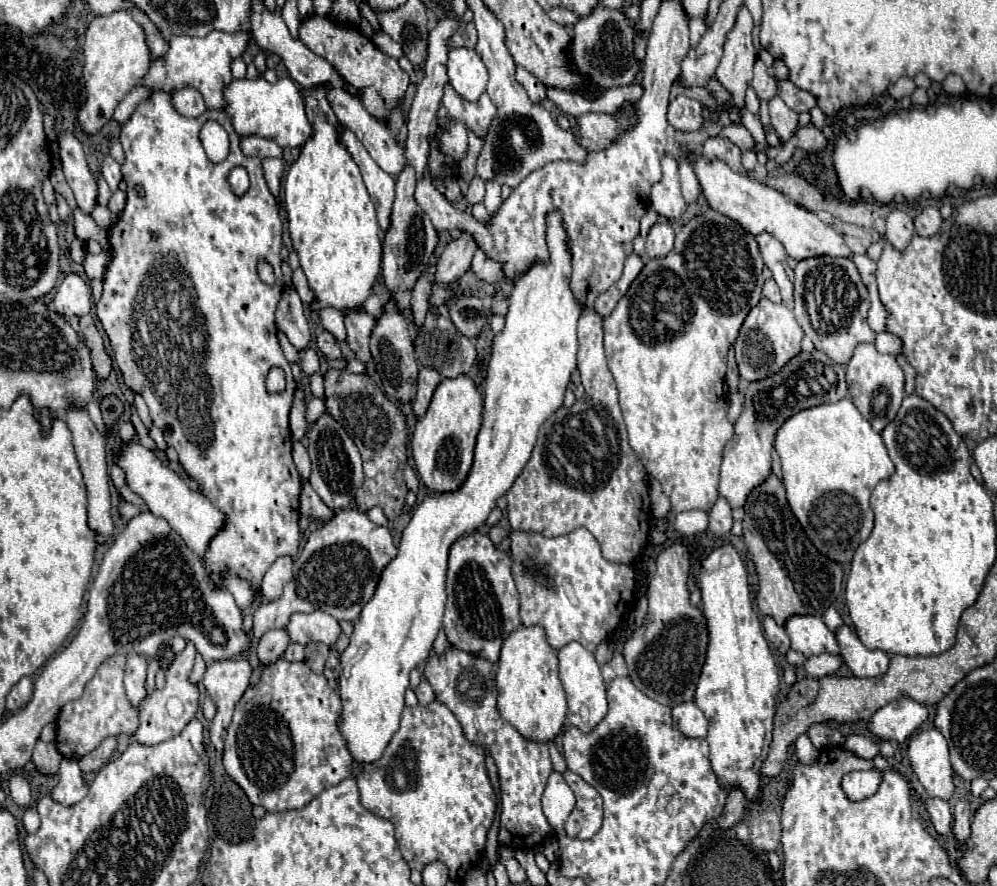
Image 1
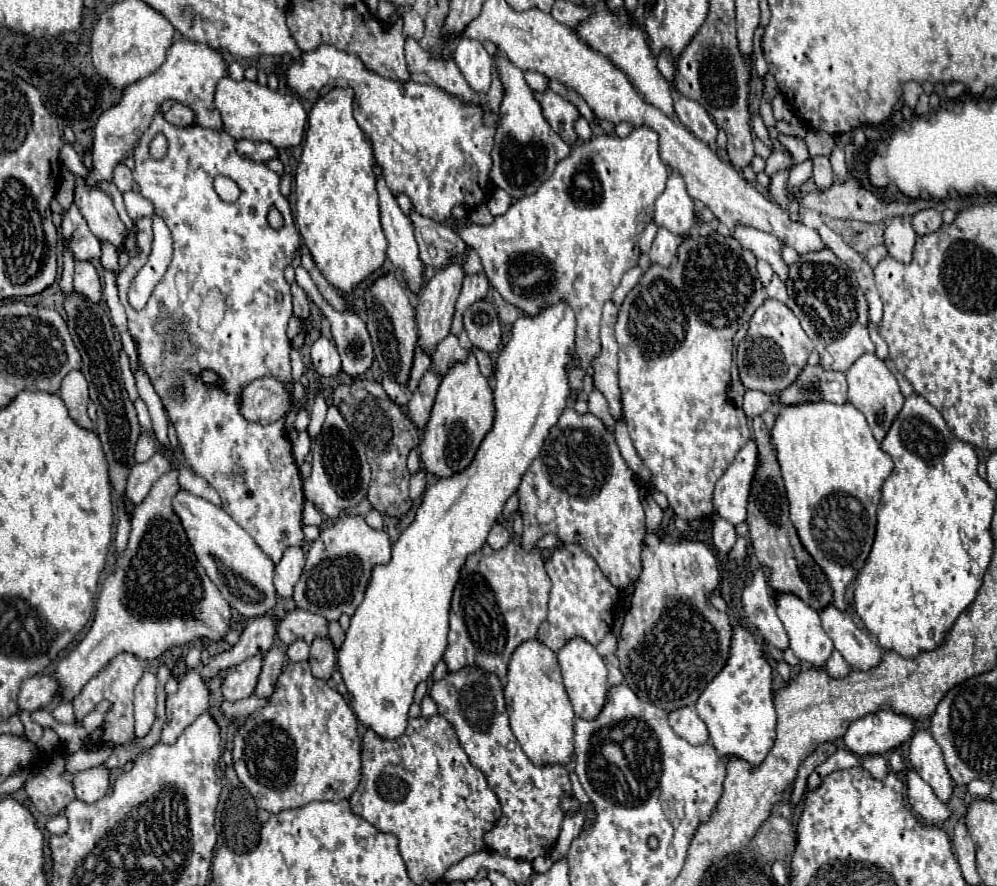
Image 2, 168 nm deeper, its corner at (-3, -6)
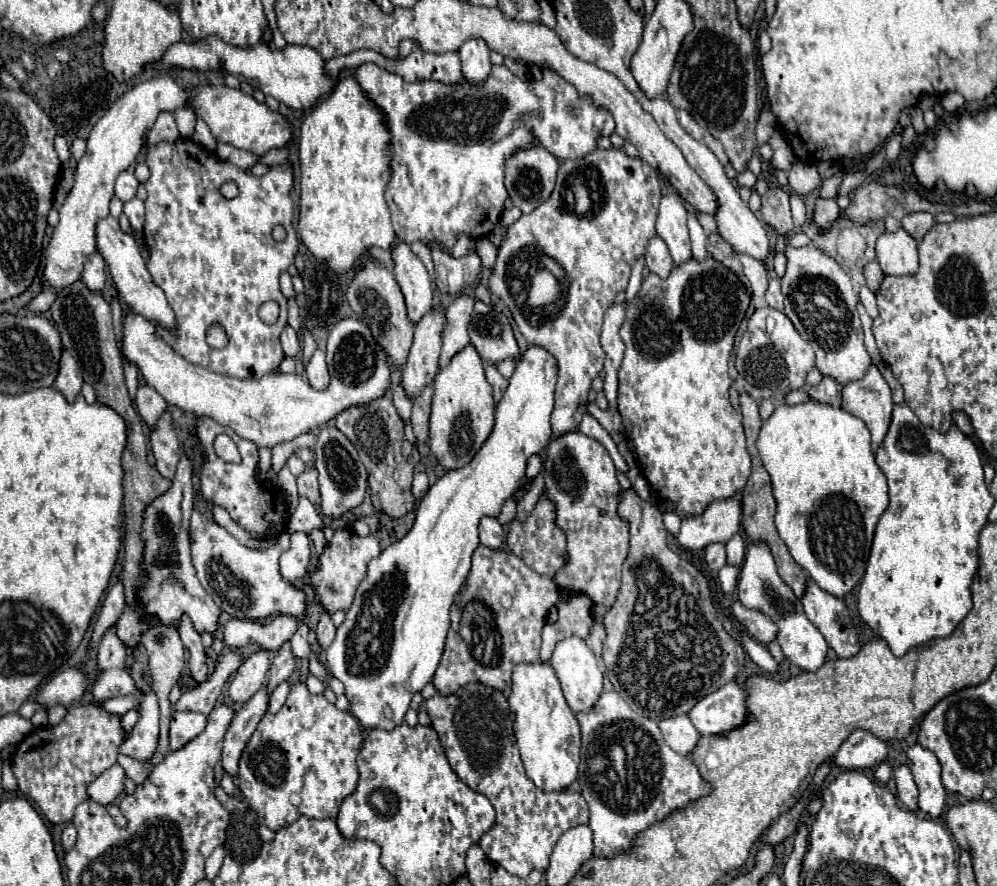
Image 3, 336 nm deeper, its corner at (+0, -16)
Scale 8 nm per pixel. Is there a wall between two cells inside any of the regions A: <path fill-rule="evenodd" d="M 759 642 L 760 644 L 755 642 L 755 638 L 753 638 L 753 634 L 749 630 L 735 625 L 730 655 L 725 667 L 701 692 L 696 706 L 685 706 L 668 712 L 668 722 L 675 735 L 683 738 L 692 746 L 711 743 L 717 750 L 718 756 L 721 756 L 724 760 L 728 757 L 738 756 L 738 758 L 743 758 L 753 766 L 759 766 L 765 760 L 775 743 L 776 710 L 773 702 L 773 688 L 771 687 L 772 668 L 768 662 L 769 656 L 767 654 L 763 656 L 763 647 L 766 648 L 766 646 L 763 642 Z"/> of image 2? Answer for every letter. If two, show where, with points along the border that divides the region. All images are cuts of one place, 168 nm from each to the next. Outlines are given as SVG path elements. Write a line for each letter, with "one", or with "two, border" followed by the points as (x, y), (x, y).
A: two, border (694, 707), (693, 709), (708, 731), (710, 742)

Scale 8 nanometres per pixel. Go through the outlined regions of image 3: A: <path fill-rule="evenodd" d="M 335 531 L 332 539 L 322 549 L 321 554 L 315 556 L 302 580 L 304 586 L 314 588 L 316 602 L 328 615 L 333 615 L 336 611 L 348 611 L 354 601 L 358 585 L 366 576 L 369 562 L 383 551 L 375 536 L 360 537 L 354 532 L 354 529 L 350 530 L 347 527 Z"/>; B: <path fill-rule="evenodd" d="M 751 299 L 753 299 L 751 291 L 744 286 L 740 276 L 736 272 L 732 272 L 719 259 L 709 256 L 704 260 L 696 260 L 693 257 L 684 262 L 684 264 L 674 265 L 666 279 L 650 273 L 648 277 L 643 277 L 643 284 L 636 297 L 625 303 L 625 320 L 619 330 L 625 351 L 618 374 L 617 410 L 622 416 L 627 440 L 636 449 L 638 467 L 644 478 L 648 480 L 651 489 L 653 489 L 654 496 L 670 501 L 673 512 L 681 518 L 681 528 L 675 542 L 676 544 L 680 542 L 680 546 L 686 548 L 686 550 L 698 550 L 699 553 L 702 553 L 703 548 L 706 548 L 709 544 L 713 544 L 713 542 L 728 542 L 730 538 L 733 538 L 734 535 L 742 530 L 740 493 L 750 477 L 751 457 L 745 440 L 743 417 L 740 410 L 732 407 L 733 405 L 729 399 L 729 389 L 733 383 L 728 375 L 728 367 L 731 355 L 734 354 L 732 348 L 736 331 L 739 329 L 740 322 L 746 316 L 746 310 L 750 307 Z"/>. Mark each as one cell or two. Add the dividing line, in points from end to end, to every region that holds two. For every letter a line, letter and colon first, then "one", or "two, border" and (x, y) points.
A: one
B: two, border (739, 495), (734, 494), (725, 498), (715, 499), (702, 513), (681, 519)

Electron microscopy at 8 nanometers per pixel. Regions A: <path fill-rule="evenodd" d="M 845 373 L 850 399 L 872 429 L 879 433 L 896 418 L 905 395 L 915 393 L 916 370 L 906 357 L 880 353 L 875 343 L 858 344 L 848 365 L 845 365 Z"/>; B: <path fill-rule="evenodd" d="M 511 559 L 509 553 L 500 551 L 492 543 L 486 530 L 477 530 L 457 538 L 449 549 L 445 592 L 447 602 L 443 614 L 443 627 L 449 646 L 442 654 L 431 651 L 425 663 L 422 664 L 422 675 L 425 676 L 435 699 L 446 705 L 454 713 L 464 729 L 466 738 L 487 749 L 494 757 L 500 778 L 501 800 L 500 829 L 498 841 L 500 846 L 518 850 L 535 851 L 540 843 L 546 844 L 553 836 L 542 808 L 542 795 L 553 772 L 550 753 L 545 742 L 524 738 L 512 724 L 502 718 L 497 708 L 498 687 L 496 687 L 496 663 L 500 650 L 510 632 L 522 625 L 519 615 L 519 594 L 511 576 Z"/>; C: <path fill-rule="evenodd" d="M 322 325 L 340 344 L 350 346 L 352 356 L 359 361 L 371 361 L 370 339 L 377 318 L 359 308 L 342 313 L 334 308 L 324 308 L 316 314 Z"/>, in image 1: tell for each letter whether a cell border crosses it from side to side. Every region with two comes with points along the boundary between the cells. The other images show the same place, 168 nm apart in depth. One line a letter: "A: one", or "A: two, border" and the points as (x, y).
A: two, border (896, 357), (895, 360), (901, 367), (904, 376), (905, 394)
B: two, border (449, 645), (481, 655), (495, 664)
C: two, border (345, 313), (343, 318), (346, 333), (345, 343)

